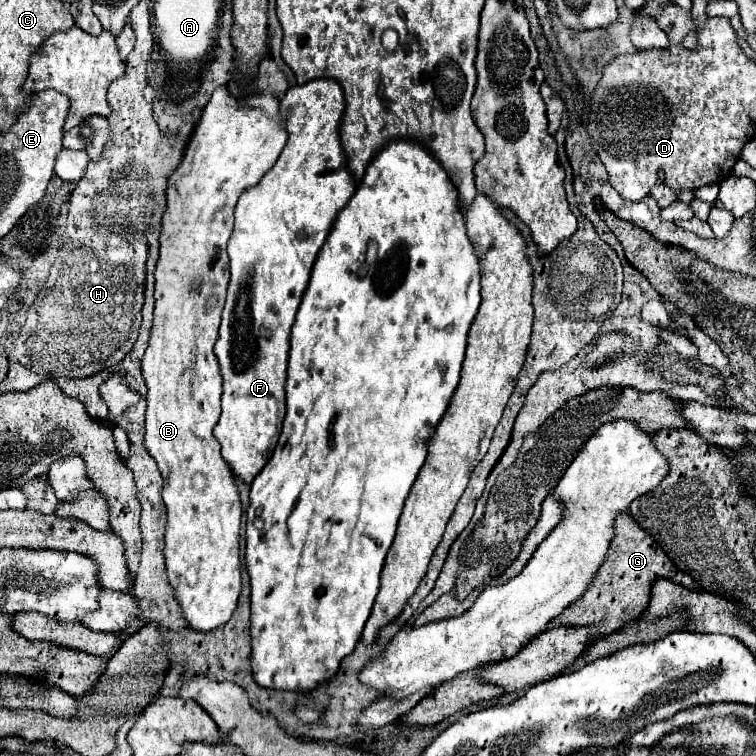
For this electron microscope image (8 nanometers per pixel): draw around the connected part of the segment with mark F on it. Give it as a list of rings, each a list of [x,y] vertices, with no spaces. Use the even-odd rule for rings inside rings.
[[[317,78],[311,80],[307,84],[301,86],[291,86],[285,96],[281,98],[281,114],[285,116],[285,128],[289,132],[289,140],[281,152],[281,156],[277,158],[277,162],[273,164],[273,168],[261,178],[259,184],[249,186],[243,196],[237,202],[235,208],[235,230],[229,238],[229,258],[231,258],[231,280],[229,280],[229,290],[227,290],[227,302],[223,308],[223,320],[221,320],[221,328],[219,328],[219,338],[215,342],[215,356],[221,364],[221,374],[223,374],[223,398],[221,398],[221,418],[215,426],[215,438],[221,444],[221,454],[225,458],[225,462],[229,462],[231,470],[235,472],[235,476],[243,478],[247,484],[253,482],[253,478],[261,472],[261,468],[267,464],[267,460],[271,458],[271,452],[277,446],[279,434],[281,434],[281,424],[285,418],[285,376],[287,376],[287,358],[289,358],[289,334],[291,334],[291,326],[295,322],[295,314],[297,308],[301,304],[301,296],[309,284],[309,274],[313,268],[313,262],[317,258],[317,252],[321,250],[333,220],[337,216],[337,212],[347,204],[347,200],[355,194],[355,178],[349,172],[349,164],[347,164],[347,156],[341,148],[341,138],[339,138],[339,126],[341,126],[341,118],[345,112],[345,98],[343,98],[343,90],[341,86],[331,80],[331,78]]]

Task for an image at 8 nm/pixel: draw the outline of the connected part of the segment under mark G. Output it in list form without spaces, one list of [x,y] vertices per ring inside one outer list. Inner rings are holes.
[[[623,512],[615,518],[615,536],[611,540],[609,552],[605,556],[603,566],[599,568],[599,572],[595,574],[591,586],[587,588],[587,592],[569,608],[565,608],[547,628],[553,628],[555,624],[571,624],[571,626],[591,626],[591,624],[601,624],[601,630],[593,636],[593,640],[601,638],[603,634],[611,634],[619,628],[623,628],[625,624],[629,624],[631,620],[637,620],[647,604],[649,604],[649,596],[651,596],[651,584],[657,578],[669,578],[677,584],[689,586],[689,574],[681,572],[671,560],[669,556],[663,552],[663,548],[631,518],[629,512]],[[603,580],[613,580],[613,600],[609,604],[609,600],[603,600]]]

